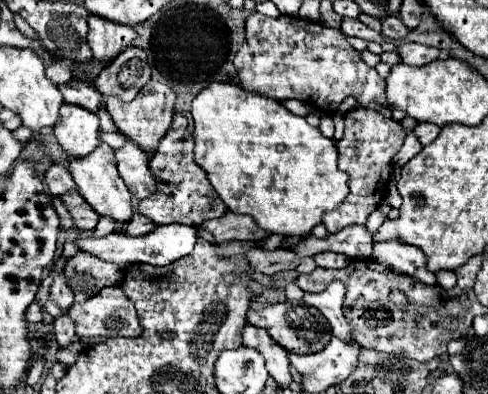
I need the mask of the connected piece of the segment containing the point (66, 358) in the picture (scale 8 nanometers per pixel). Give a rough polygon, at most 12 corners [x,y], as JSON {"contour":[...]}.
{"contour":[[72,340],[70,346],[58,350],[58,362],[70,366],[76,362],[82,342]]}

